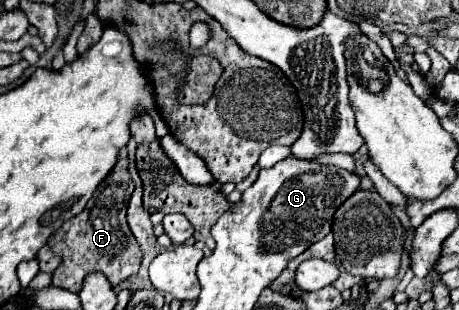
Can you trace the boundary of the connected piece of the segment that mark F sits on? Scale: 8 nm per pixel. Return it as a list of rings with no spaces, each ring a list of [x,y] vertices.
[[[122,147],[116,165],[108,173],[108,177],[96,187],[84,211],[68,219],[58,231],[52,233],[48,245],[62,259],[60,267],[54,271],[52,285],[64,287],[72,293],[80,293],[86,275],[92,271],[104,273],[112,285],[118,285],[120,281],[138,273],[142,251],[126,223],[126,209],[132,191],[134,191],[134,183],[128,175],[128,153],[126,147]]]

